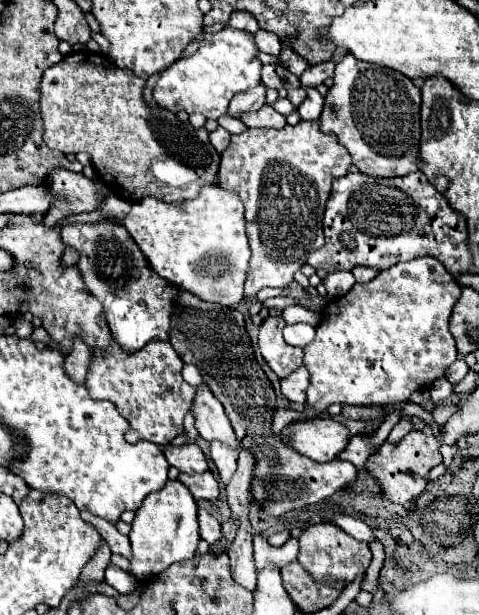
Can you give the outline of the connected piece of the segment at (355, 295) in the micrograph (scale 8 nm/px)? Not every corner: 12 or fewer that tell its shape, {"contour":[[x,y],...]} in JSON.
{"contour":[[419,257],[305,347],[305,407],[409,401],[457,359],[461,285]]}

